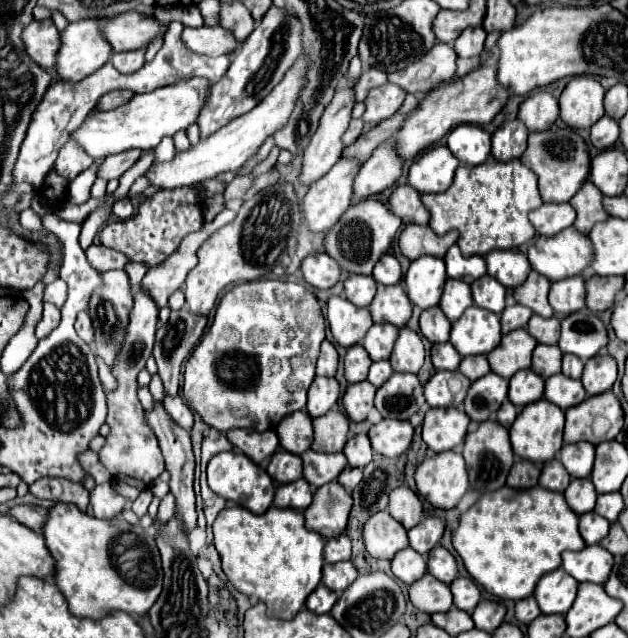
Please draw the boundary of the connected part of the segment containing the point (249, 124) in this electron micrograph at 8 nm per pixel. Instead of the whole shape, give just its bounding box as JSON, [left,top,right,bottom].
[145,57,309,191]

